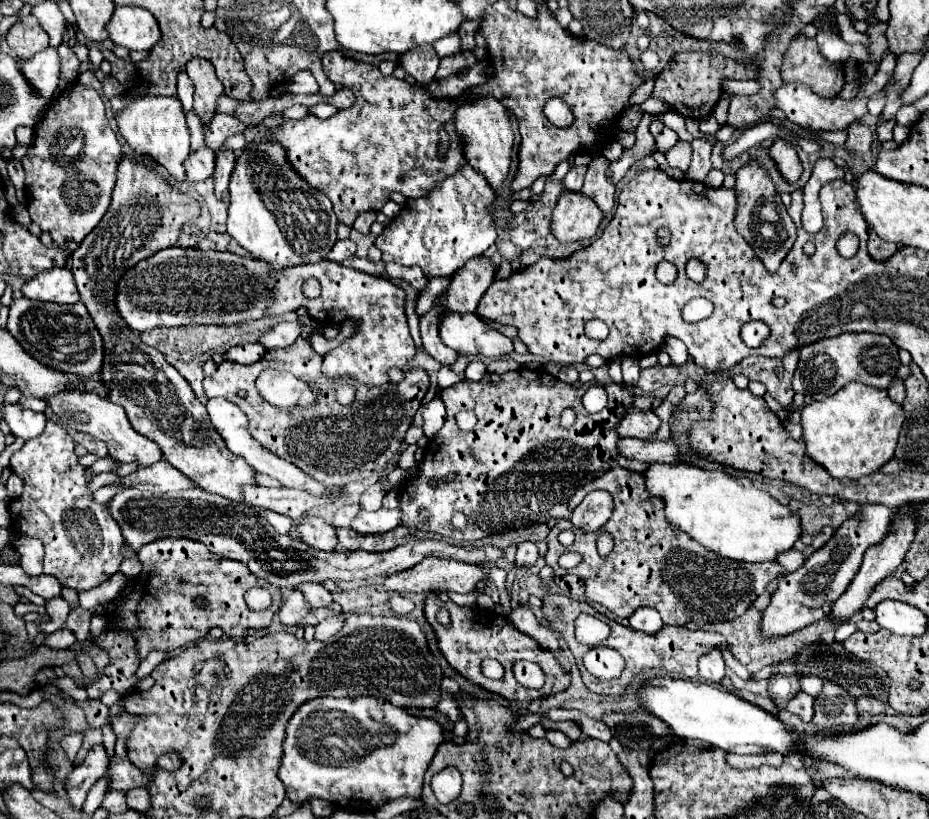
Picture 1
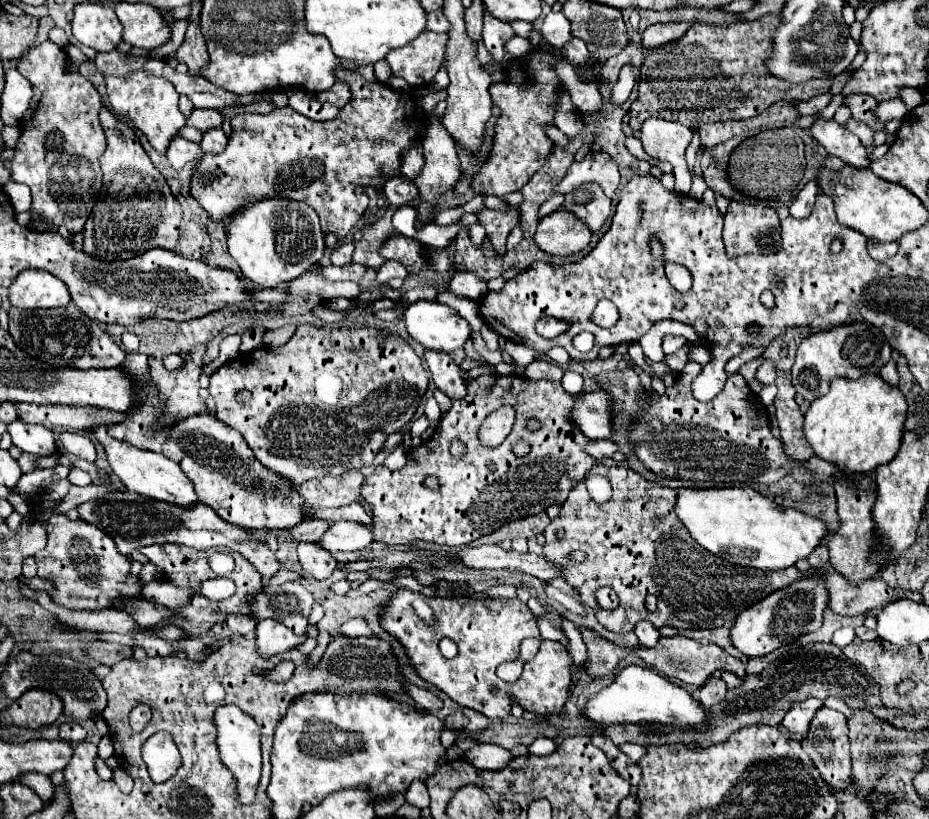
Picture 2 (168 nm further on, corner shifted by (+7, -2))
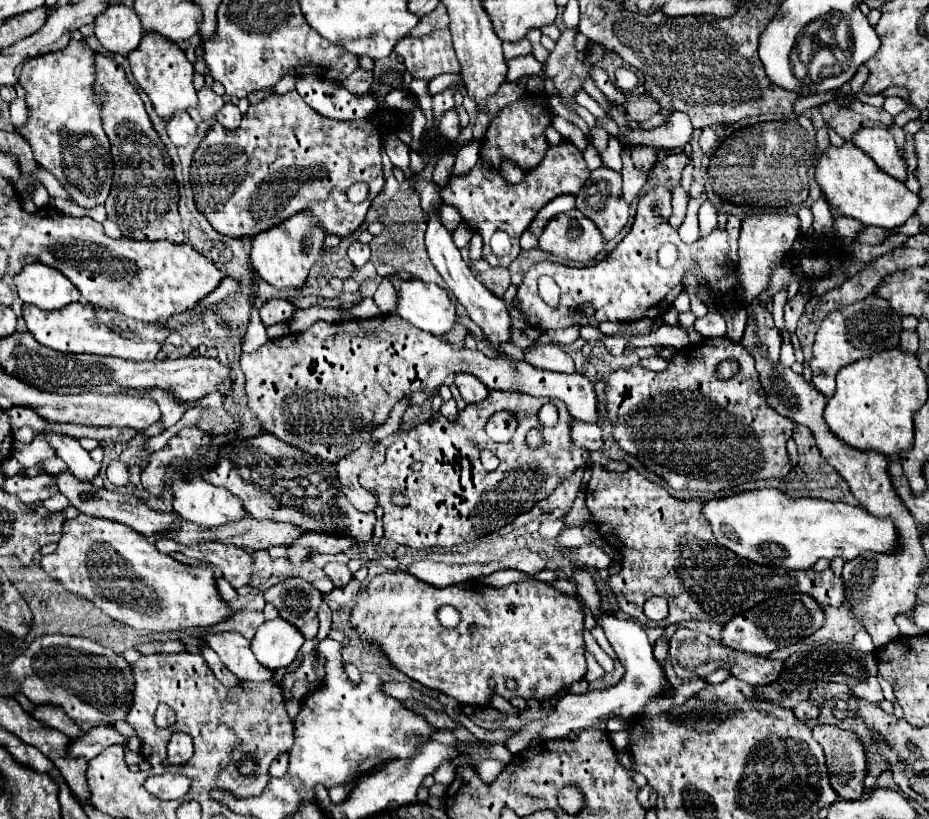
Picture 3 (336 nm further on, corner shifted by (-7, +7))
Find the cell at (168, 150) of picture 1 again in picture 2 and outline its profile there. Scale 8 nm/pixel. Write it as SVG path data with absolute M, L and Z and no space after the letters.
M134 72L126 78L104 76L104 80L106 80L108 100L110 100L114 116L128 122L128 126L140 130L158 154L166 154L168 142L172 142L172 138L178 134L178 130L186 122L186 118L178 110L178 94L174 86L166 82L164 78L150 76L144 72Z

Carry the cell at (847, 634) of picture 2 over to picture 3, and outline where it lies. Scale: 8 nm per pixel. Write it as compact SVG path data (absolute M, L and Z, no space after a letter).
M858 631L856 635L854 635L854 647L858 647L858 649L862 649L864 653L874 653L874 643L872 643L872 637L866 633L866 631Z

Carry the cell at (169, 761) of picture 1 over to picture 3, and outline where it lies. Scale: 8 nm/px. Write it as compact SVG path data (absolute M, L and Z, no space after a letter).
M174 733L168 743L168 763L180 765L192 757L192 739L186 733Z

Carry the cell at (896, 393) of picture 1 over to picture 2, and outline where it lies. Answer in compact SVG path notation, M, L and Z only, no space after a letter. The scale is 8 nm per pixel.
M890 360L888 364L882 366L880 376L884 378L884 382L888 382L890 386L898 386L898 370L896 370L896 362Z

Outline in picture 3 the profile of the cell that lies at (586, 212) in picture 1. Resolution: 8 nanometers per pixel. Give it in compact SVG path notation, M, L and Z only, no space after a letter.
M570 209L544 227L538 247L554 257L586 263L604 249L604 239L590 219L582 217L578 209Z

